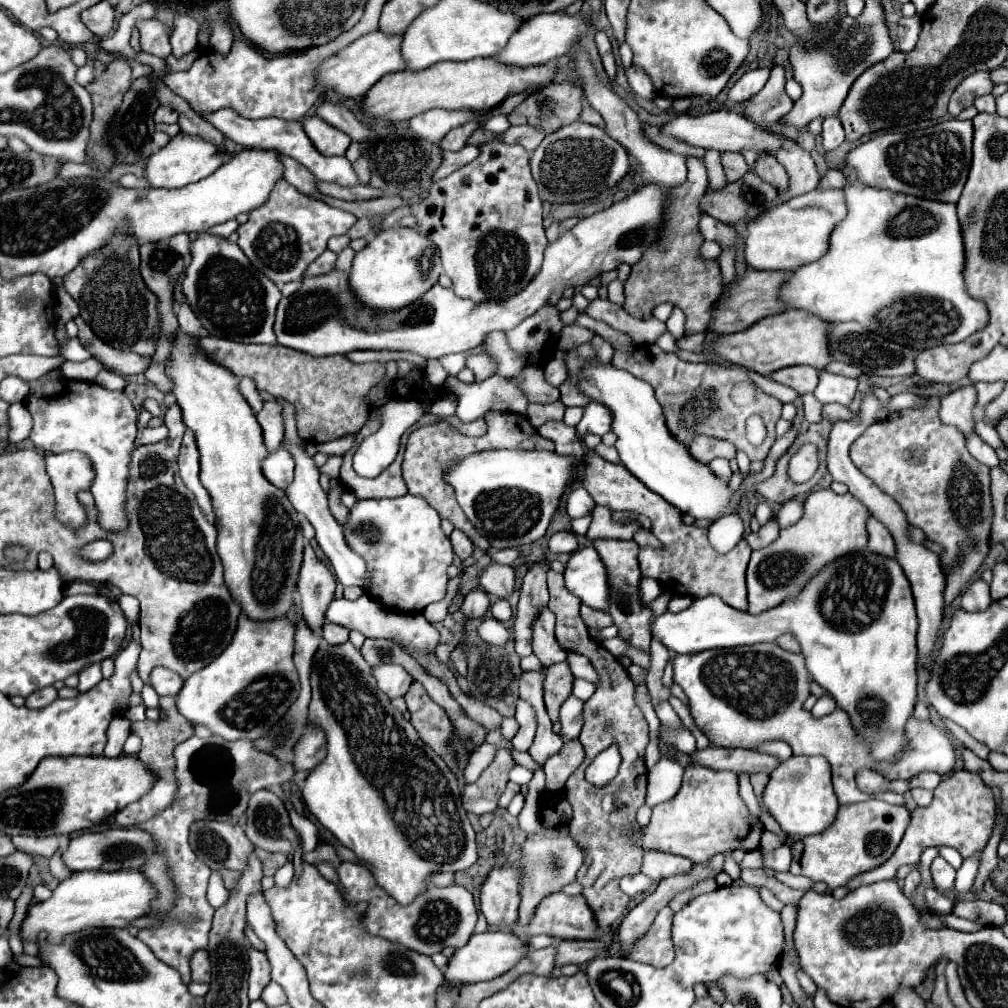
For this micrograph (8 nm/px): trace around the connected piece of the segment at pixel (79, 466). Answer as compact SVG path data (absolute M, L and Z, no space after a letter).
M68 451L58 455L46 455L46 473L54 485L54 517L62 525L80 527L86 519L80 519L80 501L76 493L90 487L92 465L80 451Z

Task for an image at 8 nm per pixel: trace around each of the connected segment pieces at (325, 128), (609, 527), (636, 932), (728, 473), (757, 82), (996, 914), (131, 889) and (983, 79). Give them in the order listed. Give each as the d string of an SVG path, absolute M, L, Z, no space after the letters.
M316 115L302 119L302 127L322 155L344 155L350 145L350 137L344 131L332 127Z
M594 507L592 513L592 523L588 527L588 533L586 533L586 539L590 541L596 541L596 539L632 539L634 533L638 531L638 525L636 523L630 523L630 525L622 525L618 521L612 521L612 513L608 507Z
M706 861L706 863L694 863L692 871L686 873L686 875L674 875L674 877L668 877L668 879L660 881L660 885L656 887L656 891L650 893L644 901L640 901L622 919L620 933L618 933L620 943L622 943L622 955L626 957L632 951L636 939L642 937L650 929L656 913L662 907L666 907L676 893L680 893L680 891L696 885L702 879L714 879L716 875L718 875L718 871L710 869L708 861Z
M722 457L712 459L712 461L710 461L710 469L712 469L718 477L722 477L722 479L730 479L730 477L732 477L732 469L730 469L730 465L728 465L728 459L722 459Z
M754 69L754 71L748 71L730 89L728 101L730 103L744 103L744 101L748 101L750 97L754 97L764 87L764 83L768 81L768 75L770 75L770 69Z
M974 899L974 901L960 901L954 905L954 913L958 917L982 923L982 925L994 925L1000 927L1006 923L1006 907L994 901L982 901L982 899Z
M74 871L64 879L48 901L30 907L22 923L22 939L36 943L40 931L48 933L50 943L60 943L68 933L76 933L88 927L128 927L134 919L148 915L150 905L156 899L156 887L142 871Z
M978 71L978 73L972 73L968 75L952 93L950 97L950 115L952 117L958 117L962 109L970 107L974 103L976 97L982 97L982 95L988 95L992 91L992 81L988 77L990 73L988 71Z

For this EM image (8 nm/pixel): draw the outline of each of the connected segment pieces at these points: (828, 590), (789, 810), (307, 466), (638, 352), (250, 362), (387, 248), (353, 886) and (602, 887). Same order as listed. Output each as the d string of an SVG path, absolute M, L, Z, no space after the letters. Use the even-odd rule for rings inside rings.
M868 549L852 551L840 559L834 559L804 585L804 591L796 595L796 599L786 599L778 607L772 607L760 615L750 615L728 607L720 597L708 595L694 599L692 605L680 613L668 611L652 621L652 637L676 653L698 653L716 647L740 647L762 641L770 643L776 641L780 633L794 635L802 647L806 669L824 691L832 693L836 705L850 715L856 731L860 731L864 741L872 745L872 757L876 761L892 761L900 755L906 743L904 723L912 715L916 703L917 631L914 597L900 563L894 557L876 555Z
M790 757L770 773L770 781L762 795L764 807L788 835L808 837L826 831L838 811L838 799L830 777L830 767L824 757Z
M282 443L282 447L288 449L288 451L292 453L294 461L296 461L296 477L294 477L294 481L292 481L292 483L288 485L288 489L286 489L288 501L290 501L292 507L294 507L298 513L302 513L302 515L310 521L310 525L314 527L314 531L316 531L316 541L318 541L320 549L324 551L324 555L330 559L332 569L334 569L338 581L340 581L344 587L354 585L354 587L360 587L360 589L364 589L364 591L370 591L370 589L372 589L372 579L368 579L368 567L366 567L364 559L362 559L360 555L356 555L356 553L348 547L348 543L346 543L346 539L344 539L342 525L332 517L332 513L330 513L330 509L328 509L326 493L322 491L322 487L320 487L320 483L318 483L320 473L318 473L318 467L314 465L312 457L308 457L306 451L304 451L302 447L298 447L298 445Z
M642 345L636 347L632 353L626 353L622 349L614 351L612 357L612 365L616 369L624 369L632 375L636 375L638 379L646 379L654 391L656 391L656 399L664 409L666 415L666 425L672 431L672 435L682 441L684 445L690 445L694 435L710 435L716 439L728 439L736 445L736 449L742 449L750 461L762 461L772 443L776 441L776 421L780 419L780 409L782 403L772 397L766 395L762 389L756 387L756 399L752 405L748 407L730 407L730 389L736 383L742 383L748 379L748 375L740 369L724 369L720 365L712 365L712 363L690 363L690 361L682 361L676 353L666 353L662 351L658 345ZM758 413L768 429L768 437L760 447L754 447L746 441L746 431L744 431L744 423L750 415Z
M204 337L198 339L198 345L234 375L250 377L260 391L288 401L296 411L298 435L310 443L334 441L360 431L370 411L368 393L382 383L386 373L386 363L356 365L344 355L312 357L282 345L246 345L222 337Z
M394 227L380 231L362 251L354 255L348 275L348 287L360 299L360 305L372 311L396 311L420 299L424 291L438 283L442 273L438 247L416 229Z
M342 863L338 869L340 883L344 887L344 903L354 905L358 901L368 901L368 909L360 915L360 927L364 931L384 937L388 941L400 941L400 945L414 949L422 955L440 953L444 947L464 947L474 933L476 925L476 905L472 893L462 885L448 885L448 887L432 887L420 897L416 897L408 907L396 903L382 887L376 887L376 879L372 873L356 863Z
M548 569L548 591L550 591L548 609L556 615L558 643L566 651L578 651L586 655L600 675L600 687L584 703L584 727L578 737L580 743L584 745L586 759L566 781L566 793L568 793L568 803L574 807L574 819L568 827L570 837L584 851L584 863L578 869L576 881L582 885L582 895L594 913L598 929L602 933L610 933L610 925L622 917L624 907L630 901L630 897L620 891L618 881L624 875L638 873L638 869L642 867L644 851L628 843L624 831L632 825L636 829L642 829L636 823L636 811L644 805L644 795L646 795L644 749L648 745L648 723L634 701L634 683L626 675L628 671L620 665L620 661L614 655L610 655L596 639L588 635L588 627L580 617L582 601L566 589L564 575ZM612 743L620 743L622 763L618 775L604 787L596 787L584 779L584 771L592 763L592 759L604 749L608 749Z

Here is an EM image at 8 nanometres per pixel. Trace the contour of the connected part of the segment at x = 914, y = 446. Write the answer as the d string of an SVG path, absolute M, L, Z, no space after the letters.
M922 399L926 401L922 407L896 411L888 419L870 425L852 443L850 459L880 491L900 503L910 525L920 527L930 541L944 549L940 555L946 575L944 603L952 609L990 551L990 469L968 455L964 435L956 427L940 423L940 399Z

